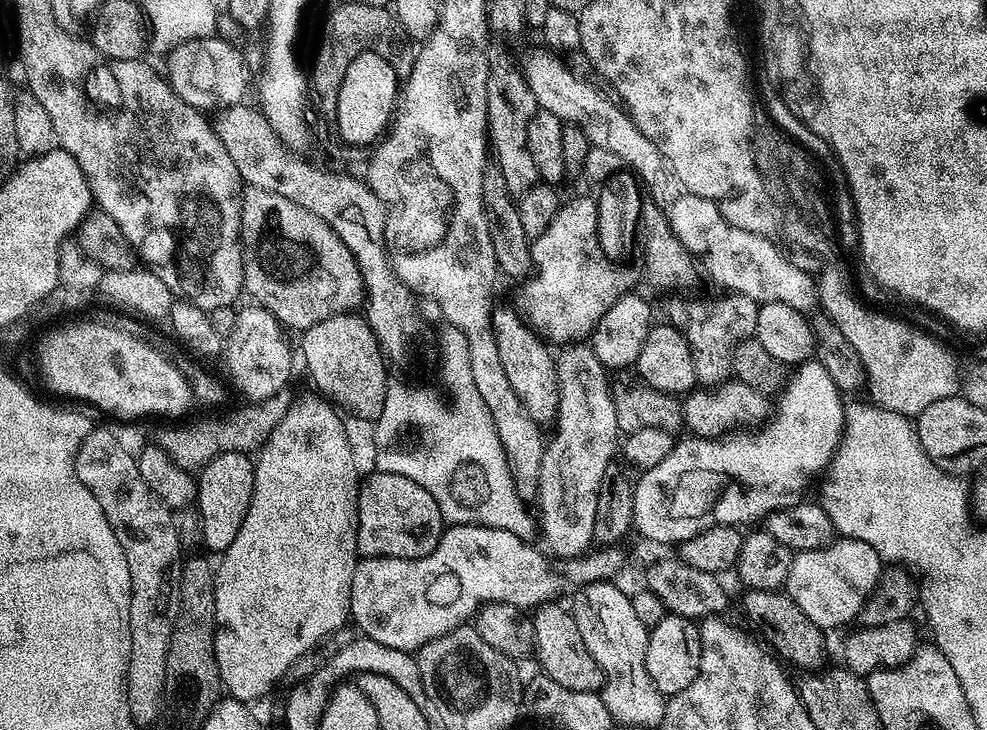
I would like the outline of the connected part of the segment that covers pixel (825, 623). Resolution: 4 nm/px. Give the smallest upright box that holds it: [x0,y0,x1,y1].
[786,538,882,630]

